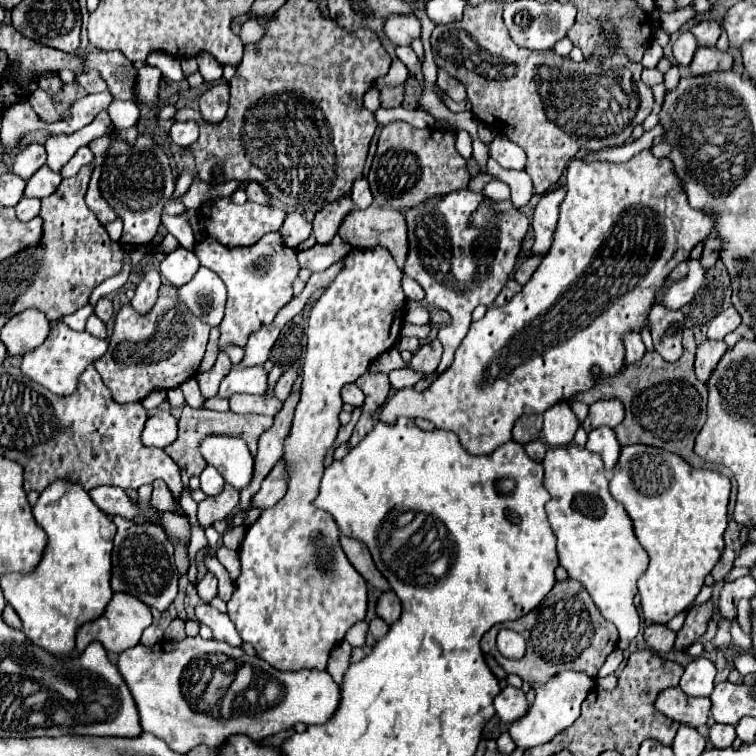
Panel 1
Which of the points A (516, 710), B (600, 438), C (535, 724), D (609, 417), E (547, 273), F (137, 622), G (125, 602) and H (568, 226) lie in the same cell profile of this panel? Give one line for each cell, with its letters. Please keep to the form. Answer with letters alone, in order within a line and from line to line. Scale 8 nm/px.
A
B
C
D
E H
F G

